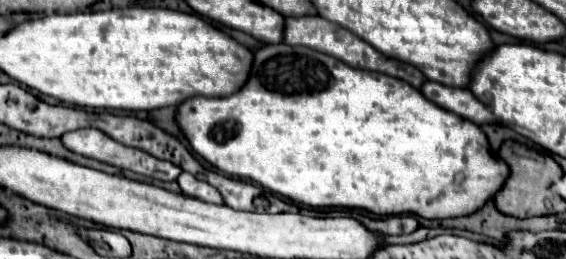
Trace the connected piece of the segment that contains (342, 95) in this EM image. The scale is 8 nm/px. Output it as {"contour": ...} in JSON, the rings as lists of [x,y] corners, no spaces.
{"contour":[[[268,44],[262,50],[254,54],[254,68],[250,72],[250,78],[242,90],[238,90],[232,96],[224,98],[206,98],[206,96],[194,96],[178,106],[178,126],[186,134],[190,146],[194,152],[198,152],[204,160],[220,168],[222,172],[236,176],[240,180],[256,182],[276,194],[282,194],[284,198],[290,198],[298,206],[310,206],[310,208],[360,208],[368,210],[378,216],[392,216],[392,214],[416,214],[428,220],[434,218],[458,218],[464,214],[472,214],[472,210],[480,210],[484,202],[496,196],[496,192],[504,186],[506,178],[510,176],[508,164],[490,148],[490,142],[484,134],[484,130],[470,120],[464,120],[434,102],[428,102],[420,90],[412,88],[408,82],[380,74],[380,72],[366,72],[352,68],[344,64],[342,60],[336,60],[334,56],[316,52],[306,46],[288,46],[288,44]]]}

